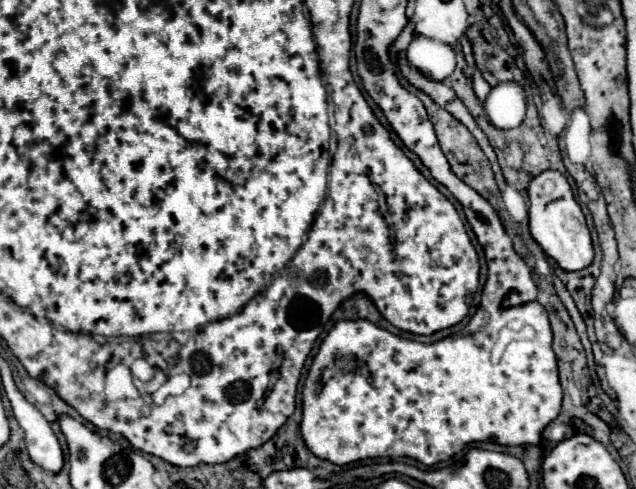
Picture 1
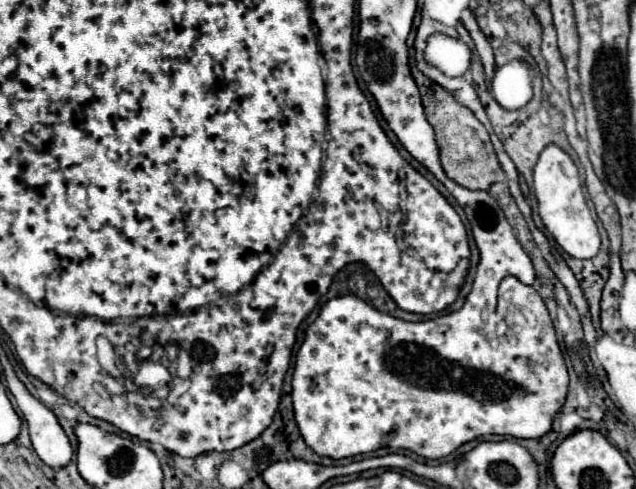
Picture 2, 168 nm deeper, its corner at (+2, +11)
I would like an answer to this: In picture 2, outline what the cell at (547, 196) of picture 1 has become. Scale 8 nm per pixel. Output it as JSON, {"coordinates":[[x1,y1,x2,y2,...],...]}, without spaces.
{"coordinates":[[548,145,534,167,534,195,538,199,538,215,544,223,544,227,550,231,554,241,576,259,592,259,600,249,600,235,598,227,590,215,590,209,586,205,578,169,572,163,570,155,566,155,556,145]]}

